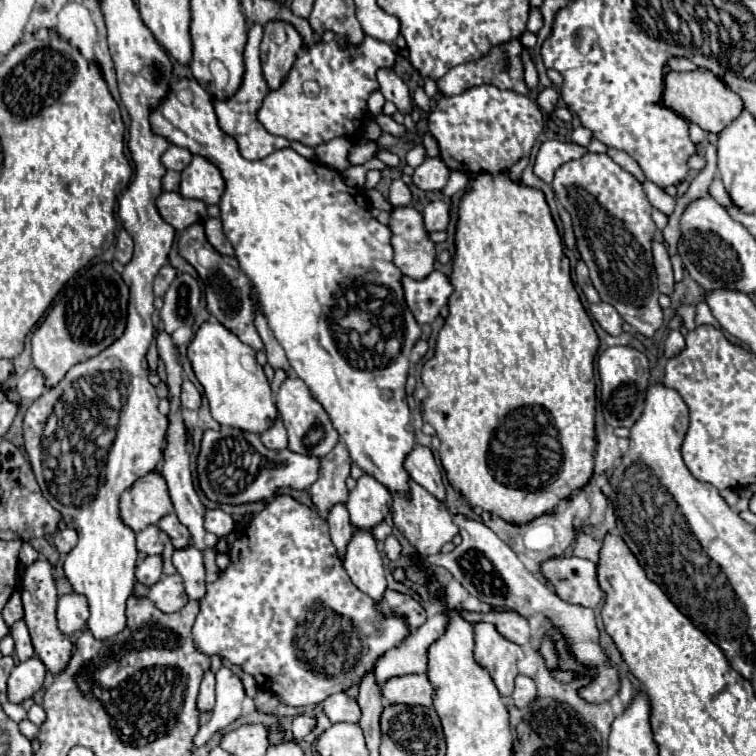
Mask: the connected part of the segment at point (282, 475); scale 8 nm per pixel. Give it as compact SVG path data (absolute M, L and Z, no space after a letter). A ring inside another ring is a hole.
M221 427L219 431L207 429L201 439L201 449L197 457L197 477L199 487L209 501L243 505L269 501L283 487L307 489L317 481L319 459L309 455L299 455L289 449L269 451L261 439L249 431Z

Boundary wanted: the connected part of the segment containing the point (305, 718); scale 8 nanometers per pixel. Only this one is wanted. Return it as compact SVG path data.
M297 715L295 719L293 719L293 735L295 735L295 739L297 741L301 741L313 727L315 727L315 717L313 715Z

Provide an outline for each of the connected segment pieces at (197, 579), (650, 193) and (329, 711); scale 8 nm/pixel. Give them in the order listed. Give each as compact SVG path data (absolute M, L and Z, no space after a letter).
M189 547L185 551L173 553L173 565L185 581L185 591L189 599L201 601L205 597L205 569L203 569L203 551Z
M645 181L645 183L643 183L643 191L645 191L645 195L647 195L647 201L649 201L655 209L663 211L665 215L671 215L671 213L673 213L673 209L675 209L675 199L673 199L671 195L667 195L661 187L657 187L657 185L651 183L651 181Z
M345 691L329 695L323 701L323 711L331 723L339 723L339 721L359 723L361 719L361 707L357 705L357 699L349 697Z

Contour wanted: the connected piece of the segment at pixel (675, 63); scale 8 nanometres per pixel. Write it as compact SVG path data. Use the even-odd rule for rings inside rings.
M671 57L671 59L667 61L667 65L669 65L673 71L691 71L691 69L697 67L697 65L691 63L687 57Z

